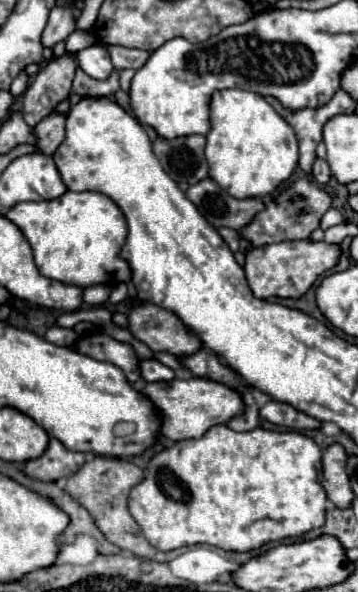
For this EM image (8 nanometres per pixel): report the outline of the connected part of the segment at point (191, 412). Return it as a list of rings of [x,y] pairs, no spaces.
[[[190,377],[190,379],[172,379],[146,383],[142,393],[150,397],[156,409],[162,413],[162,435],[172,441],[196,439],[202,437],[214,425],[226,425],[234,415],[242,415],[242,395],[238,391],[230,391],[224,383]]]

